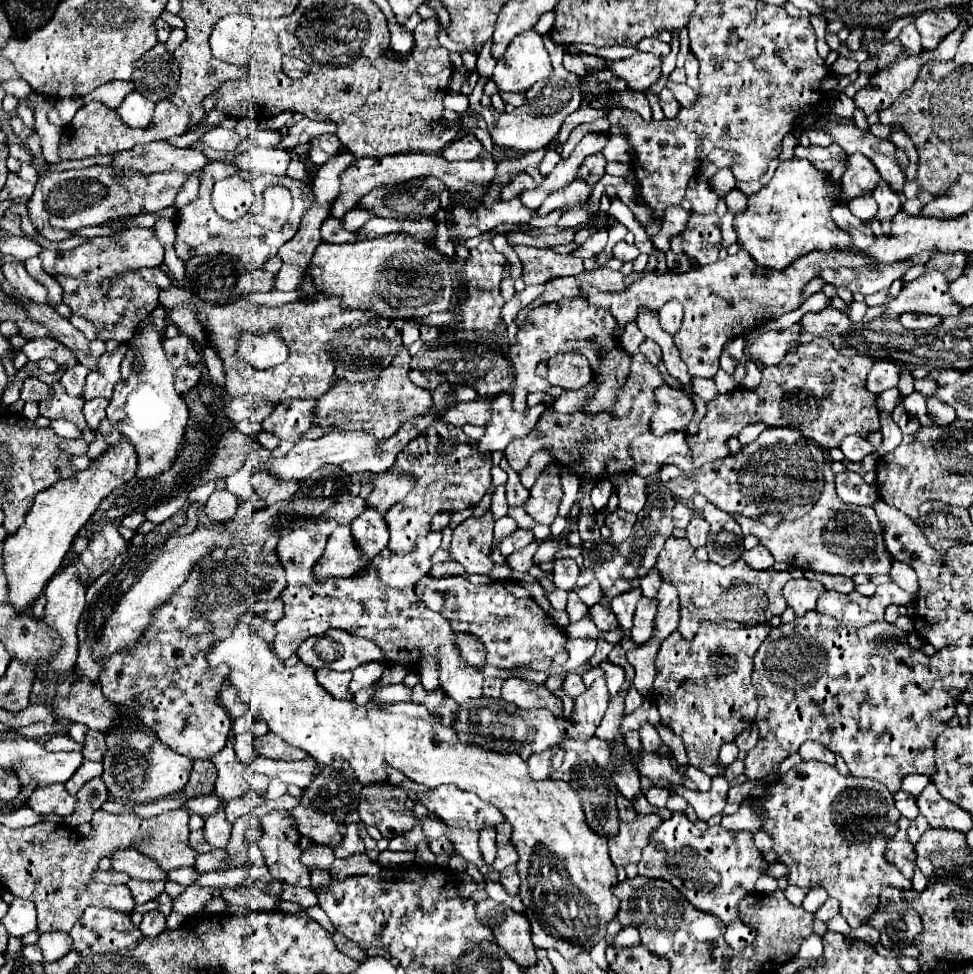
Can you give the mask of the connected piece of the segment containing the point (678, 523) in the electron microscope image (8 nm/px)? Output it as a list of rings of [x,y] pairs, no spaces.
[[[676,503],[672,507],[672,519],[674,519],[674,527],[680,527],[680,529],[686,529],[688,521],[692,519],[692,509],[682,505],[682,503]]]

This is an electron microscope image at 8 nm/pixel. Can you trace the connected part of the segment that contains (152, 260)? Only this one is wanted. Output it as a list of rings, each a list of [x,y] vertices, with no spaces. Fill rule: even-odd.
[[[128,229],[118,231],[118,241],[108,237],[94,237],[90,243],[84,243],[72,251],[54,251],[54,249],[42,249],[40,259],[42,267],[50,275],[70,275],[76,279],[82,279],[86,283],[100,283],[104,279],[112,279],[118,275],[128,273],[130,269],[138,267],[158,267],[164,259],[164,247],[156,239],[154,229]]]

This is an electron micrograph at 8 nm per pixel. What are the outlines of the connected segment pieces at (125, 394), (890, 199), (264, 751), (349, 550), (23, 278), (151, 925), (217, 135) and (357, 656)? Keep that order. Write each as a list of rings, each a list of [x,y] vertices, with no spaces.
[[[146,317],[134,337],[128,341],[128,353],[120,365],[120,381],[114,387],[114,395],[106,409],[110,423],[124,433],[138,453],[138,479],[158,477],[172,467],[178,449],[184,443],[188,407],[184,399],[174,391],[174,369],[162,351],[162,337]]]
[[[880,181],[880,187],[876,187],[874,199],[876,199],[876,203],[878,203],[876,221],[882,225],[884,235],[892,235],[890,223],[892,223],[894,215],[900,211],[900,199],[898,199],[898,195],[896,195],[884,181]]]
[[[271,732],[254,741],[254,747],[260,756],[270,759],[296,761],[307,757],[307,753],[298,748],[286,746],[282,738]]]
[[[338,525],[326,543],[324,555],[316,561],[312,571],[318,581],[324,581],[326,577],[350,577],[364,567],[364,561],[358,557],[358,547],[352,539],[350,527]]]
[[[4,263],[2,265],[6,281],[24,297],[36,303],[48,303],[48,291],[42,283],[34,281],[20,263]]]
[[[156,909],[156,911],[148,911],[144,913],[144,921],[140,925],[140,931],[146,937],[156,937],[166,929],[166,917]]]
[[[214,127],[206,131],[200,139],[204,145],[216,145],[216,151],[234,151],[240,143],[240,135],[232,129],[224,127]]]
[[[326,631],[324,635],[306,639],[298,649],[298,659],[314,669],[332,671],[352,671],[370,661],[386,663],[380,647],[368,639],[356,639],[346,631]]]

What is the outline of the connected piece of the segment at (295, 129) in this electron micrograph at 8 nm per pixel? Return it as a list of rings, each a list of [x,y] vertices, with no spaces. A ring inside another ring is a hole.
[[[304,118],[288,129],[288,135],[280,141],[280,145],[276,149],[292,149],[300,143],[306,143],[308,139],[324,133],[334,133],[334,131],[336,131],[336,125],[332,121],[322,123]]]

